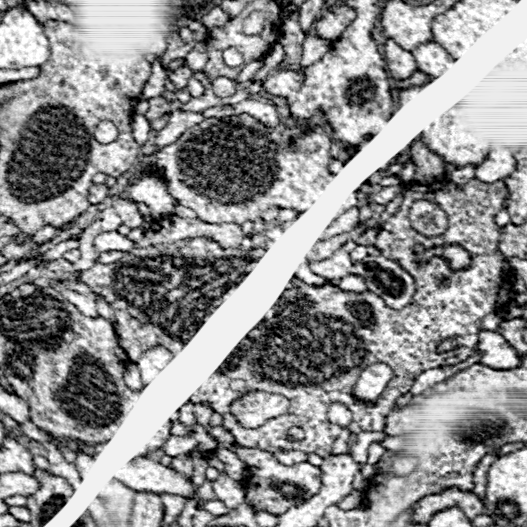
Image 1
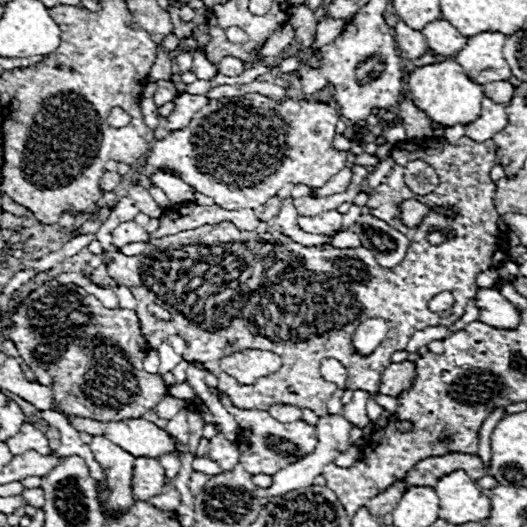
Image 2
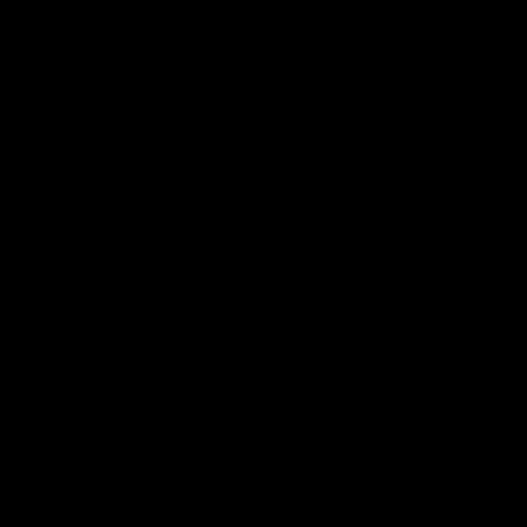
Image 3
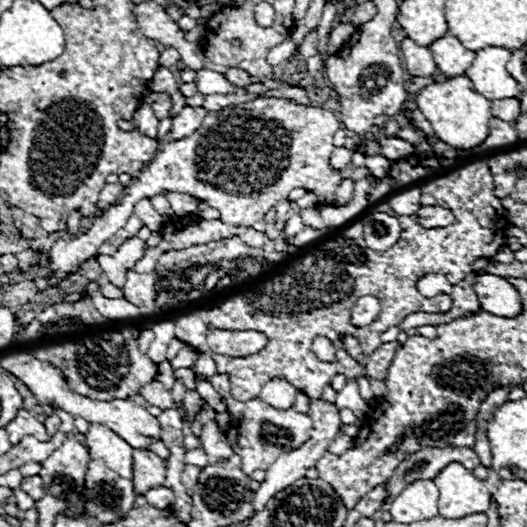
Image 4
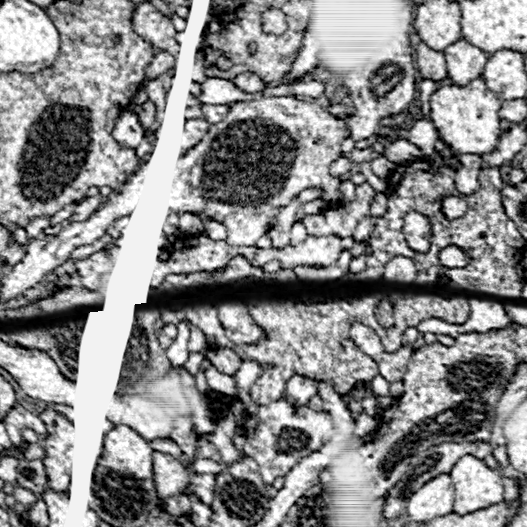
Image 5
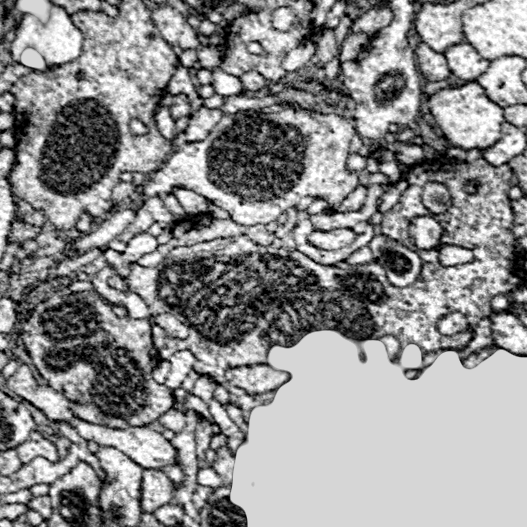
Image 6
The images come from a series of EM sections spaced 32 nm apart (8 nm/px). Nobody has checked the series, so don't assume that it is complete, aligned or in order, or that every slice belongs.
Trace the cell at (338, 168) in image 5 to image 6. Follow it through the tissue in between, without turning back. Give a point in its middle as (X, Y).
(355, 163)

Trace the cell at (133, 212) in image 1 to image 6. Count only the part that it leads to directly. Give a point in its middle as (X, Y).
(156, 206)

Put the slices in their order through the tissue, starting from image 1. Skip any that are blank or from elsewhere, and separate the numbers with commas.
1, 2, 6, 4, 5

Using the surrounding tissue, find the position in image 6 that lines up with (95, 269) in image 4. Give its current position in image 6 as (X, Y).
(103, 261)

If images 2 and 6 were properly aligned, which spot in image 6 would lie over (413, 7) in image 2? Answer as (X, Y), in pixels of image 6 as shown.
(435, 27)

